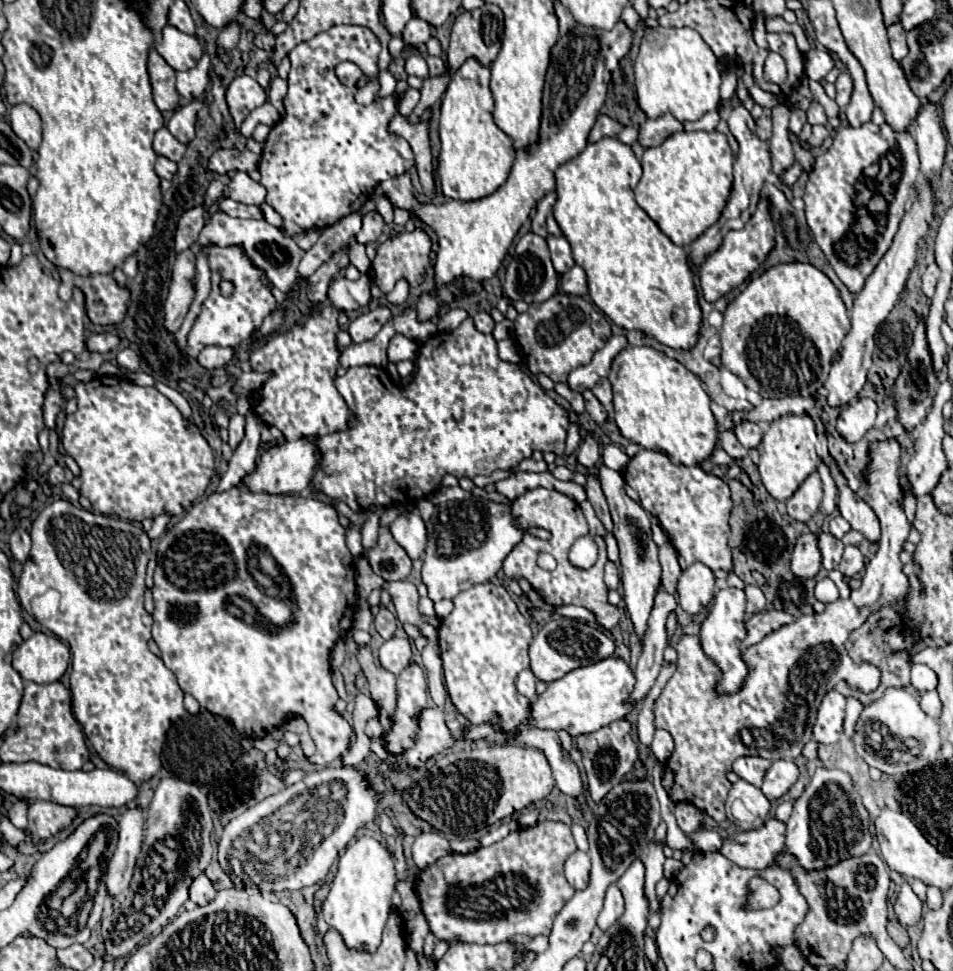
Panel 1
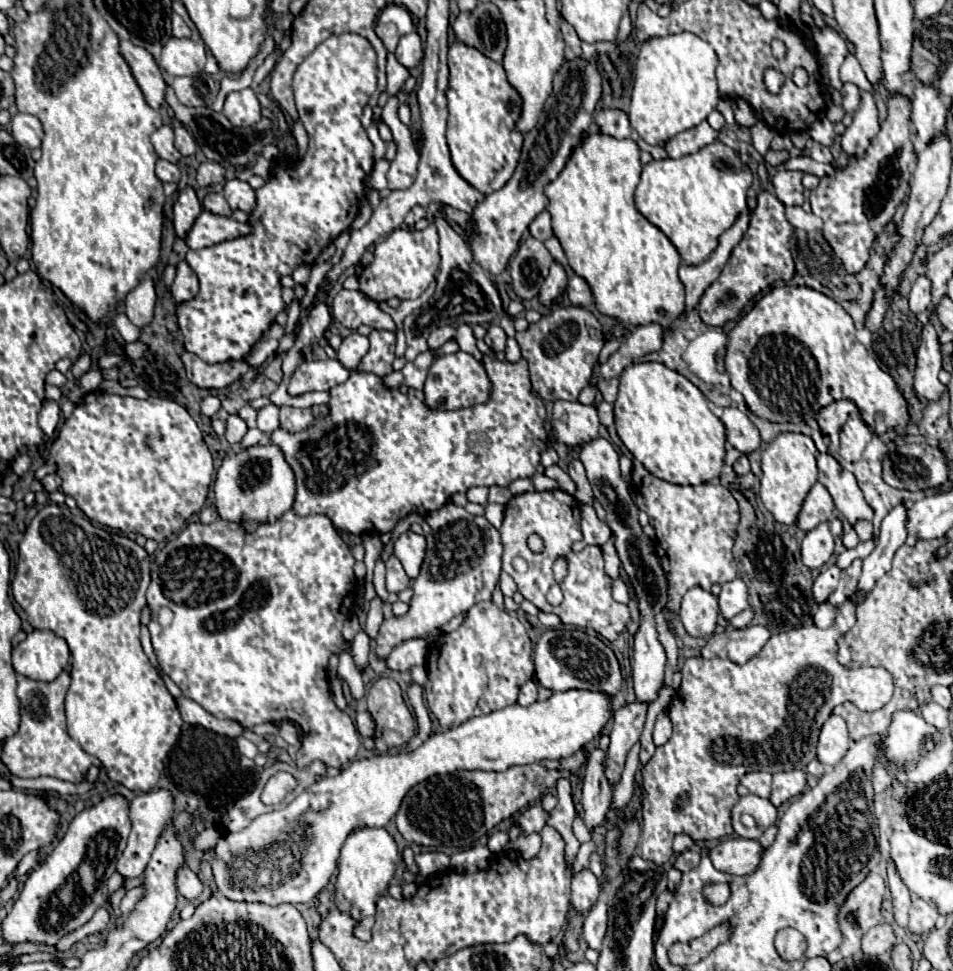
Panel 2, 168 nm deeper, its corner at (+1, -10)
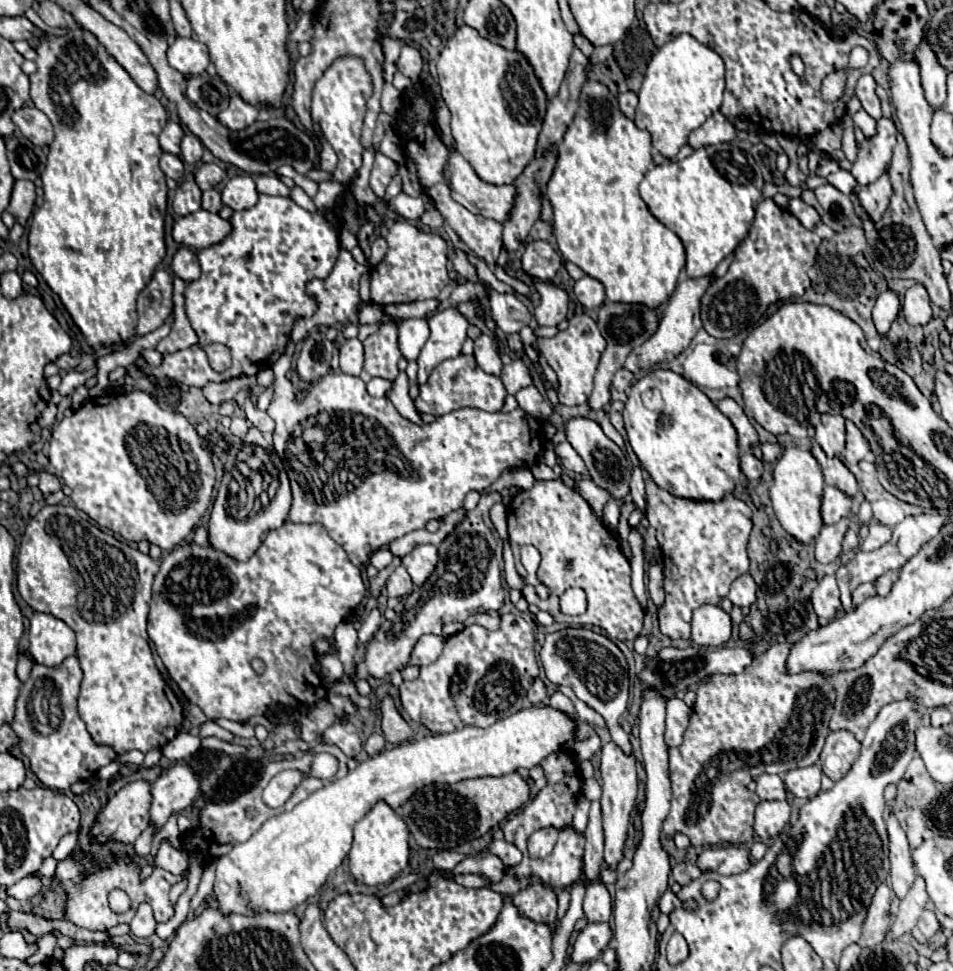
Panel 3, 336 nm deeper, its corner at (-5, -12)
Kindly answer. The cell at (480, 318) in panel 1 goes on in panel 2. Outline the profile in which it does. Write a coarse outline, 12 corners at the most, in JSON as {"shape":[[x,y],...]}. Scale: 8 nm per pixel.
{"shape":[[491,324],[485,344],[493,352],[505,350],[503,328]]}

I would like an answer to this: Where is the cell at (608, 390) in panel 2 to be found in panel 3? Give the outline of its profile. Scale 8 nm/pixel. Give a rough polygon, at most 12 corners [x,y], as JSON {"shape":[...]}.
{"shape":[[627,370],[615,372],[613,388],[625,392],[633,384],[633,374]]}

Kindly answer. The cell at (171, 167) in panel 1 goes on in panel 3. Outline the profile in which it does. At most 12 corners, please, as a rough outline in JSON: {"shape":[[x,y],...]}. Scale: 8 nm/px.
{"shape":[[163,154],[159,162],[167,178],[183,178],[183,162],[179,156]]}

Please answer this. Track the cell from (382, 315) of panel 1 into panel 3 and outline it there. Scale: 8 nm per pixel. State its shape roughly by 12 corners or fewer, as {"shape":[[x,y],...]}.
{"shape":[[359,338],[339,348],[345,374],[359,376],[365,352]]}

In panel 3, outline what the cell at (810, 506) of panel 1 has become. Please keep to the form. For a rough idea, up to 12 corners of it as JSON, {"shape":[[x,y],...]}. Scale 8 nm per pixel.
{"shape":[[825,486],[823,524],[835,524],[851,510],[851,498]]}

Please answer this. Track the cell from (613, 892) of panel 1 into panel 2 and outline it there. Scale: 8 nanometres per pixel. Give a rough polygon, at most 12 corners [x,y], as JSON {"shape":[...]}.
{"shape":[[601,898],[585,916],[581,938],[601,950],[607,904]]}

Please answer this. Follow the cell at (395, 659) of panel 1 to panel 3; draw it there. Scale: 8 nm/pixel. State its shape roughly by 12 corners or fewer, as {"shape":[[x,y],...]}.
{"shape":[[421,636],[411,652],[409,666],[435,662],[445,638]]}

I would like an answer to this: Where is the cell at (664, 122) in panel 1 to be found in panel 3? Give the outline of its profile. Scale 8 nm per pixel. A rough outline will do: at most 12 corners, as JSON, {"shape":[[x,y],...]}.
{"shape":[[721,112],[689,134],[693,150],[731,142],[737,130]]}

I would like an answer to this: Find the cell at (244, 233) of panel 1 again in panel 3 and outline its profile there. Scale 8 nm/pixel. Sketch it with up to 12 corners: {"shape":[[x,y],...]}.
{"shape":[[207,210],[177,218],[175,242],[197,250],[219,244],[231,222]]}

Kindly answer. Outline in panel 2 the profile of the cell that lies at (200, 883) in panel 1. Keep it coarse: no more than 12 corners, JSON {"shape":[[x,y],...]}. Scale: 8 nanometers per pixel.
{"shape":[[189,868],[177,870],[177,892],[199,898],[203,884]]}

